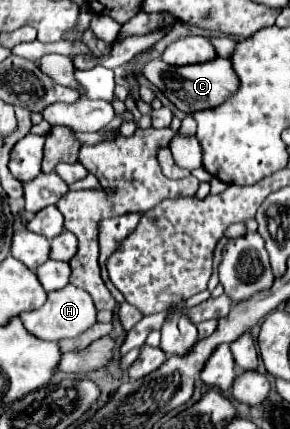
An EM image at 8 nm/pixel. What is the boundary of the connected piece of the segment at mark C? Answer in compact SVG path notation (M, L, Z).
M216 58L214 62L204 62L202 66L166 66L166 62L162 62L162 60L152 60L144 66L142 74L154 86L158 86L178 110L182 110L186 114L190 114L194 110L206 110L206 108L220 106L240 86L240 78L234 72L232 62L226 58Z

